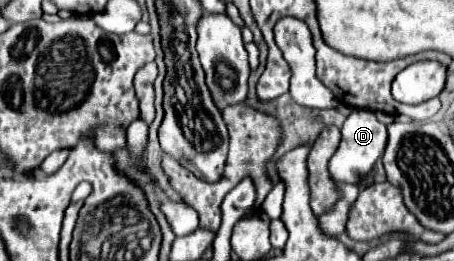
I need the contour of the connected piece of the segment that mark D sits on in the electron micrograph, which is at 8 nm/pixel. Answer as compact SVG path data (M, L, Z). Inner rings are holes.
M352 109L348 119L342 125L342 141L336 149L336 153L328 161L328 173L334 181L360 185L360 181L370 173L372 165L382 157L386 147L386 125L382 125L374 111L370 109Z

